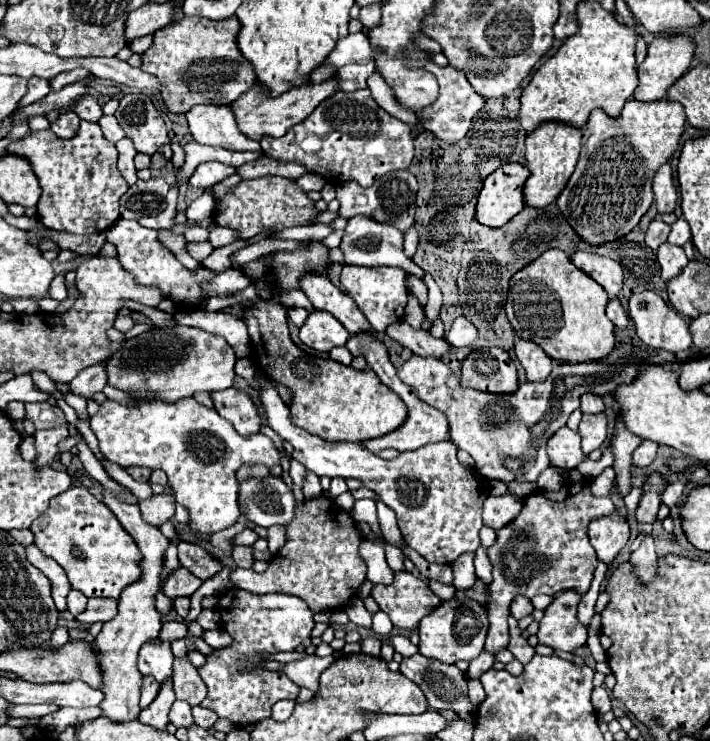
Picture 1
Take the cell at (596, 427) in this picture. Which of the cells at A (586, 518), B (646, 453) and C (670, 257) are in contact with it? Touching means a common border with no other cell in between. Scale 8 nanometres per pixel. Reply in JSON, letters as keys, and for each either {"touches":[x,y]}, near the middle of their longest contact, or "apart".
{"A":"apart","B":"apart","C":"apart"}

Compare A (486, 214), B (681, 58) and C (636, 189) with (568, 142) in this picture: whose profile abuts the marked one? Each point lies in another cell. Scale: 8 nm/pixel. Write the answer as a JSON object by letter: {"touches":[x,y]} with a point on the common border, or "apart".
{"A":{"touches":[524,184]},"B":"apart","C":{"touches":[575,165]}}

